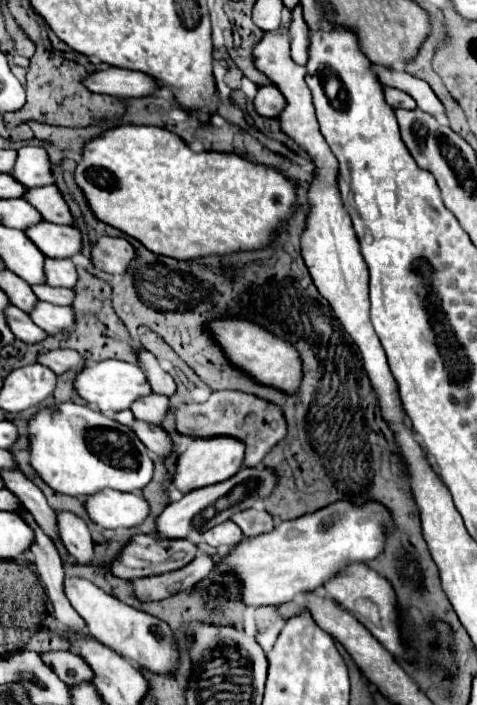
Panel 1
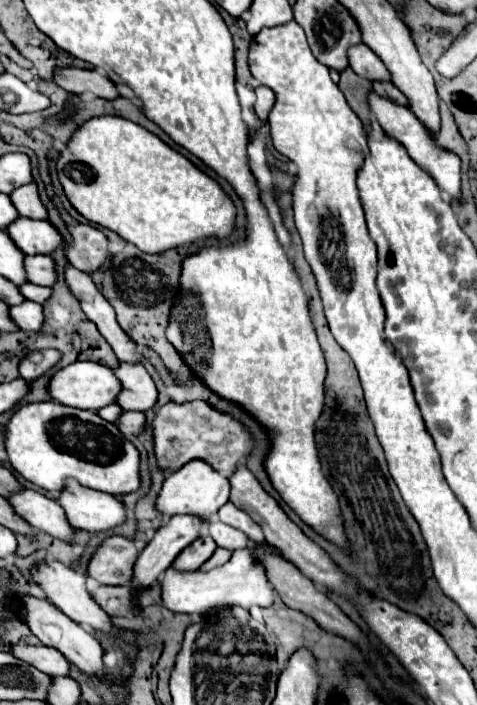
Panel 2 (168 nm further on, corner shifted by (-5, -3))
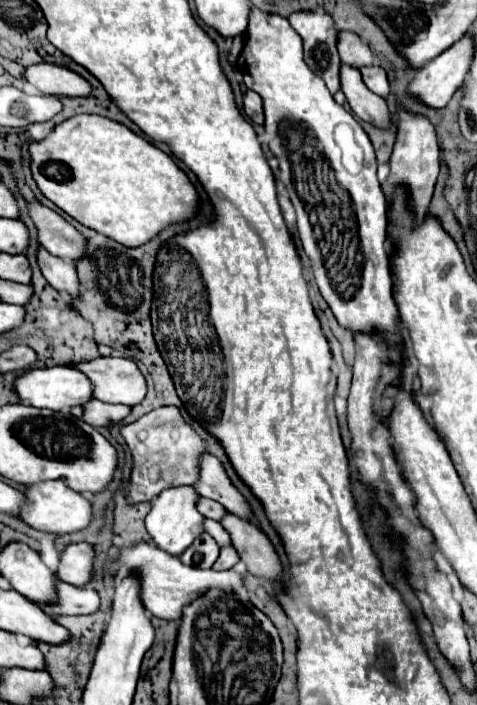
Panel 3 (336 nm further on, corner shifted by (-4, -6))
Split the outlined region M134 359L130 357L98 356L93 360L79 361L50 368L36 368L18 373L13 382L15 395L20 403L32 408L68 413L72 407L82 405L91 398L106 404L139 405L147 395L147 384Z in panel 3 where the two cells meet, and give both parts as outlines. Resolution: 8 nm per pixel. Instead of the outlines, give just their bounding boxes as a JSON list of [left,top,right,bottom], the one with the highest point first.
[[68,356,147,406],[13,365,93,413]]

